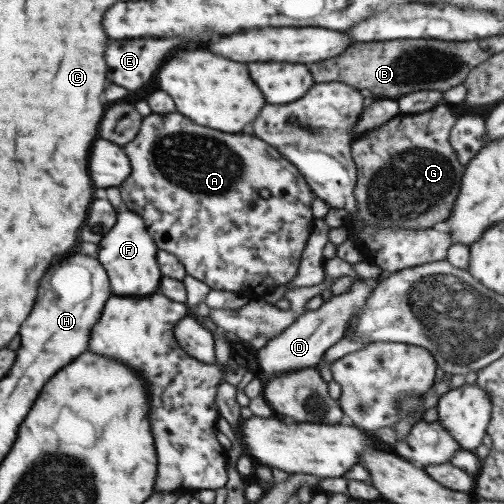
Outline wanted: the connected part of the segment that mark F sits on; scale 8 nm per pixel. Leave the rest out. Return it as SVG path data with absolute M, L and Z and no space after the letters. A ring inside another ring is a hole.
M120 212L116 216L116 224L99 243L97 258L109 276L112 295L151 296L158 292L163 277L157 262L159 249L150 237L142 216L134 212Z

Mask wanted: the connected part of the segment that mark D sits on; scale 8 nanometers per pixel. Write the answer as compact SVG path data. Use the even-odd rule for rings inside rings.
M382 270L380 276L374 280L361 278L361 280L354 281L348 292L333 296L317 310L303 313L293 323L290 323L288 328L278 335L274 335L272 339L267 339L268 343L256 350L257 363L263 372L263 379L267 381L276 374L292 372L300 370L300 368L315 368L320 359L323 358L324 353L346 336L351 320L361 314L361 309L370 297L372 289L386 274L388 274L387 271Z

